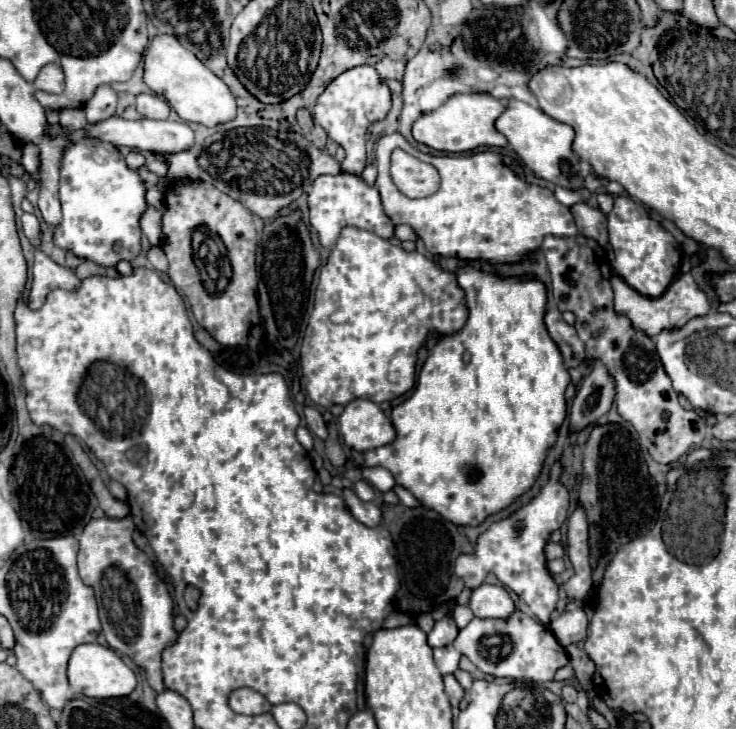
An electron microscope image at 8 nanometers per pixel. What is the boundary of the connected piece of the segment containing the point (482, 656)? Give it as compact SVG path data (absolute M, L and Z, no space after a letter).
M514 611L506 619L478 619L474 617L464 629L460 629L452 643L462 655L466 655L482 673L520 681L552 681L554 673L568 663L564 647L556 641L554 633L540 625L534 617Z

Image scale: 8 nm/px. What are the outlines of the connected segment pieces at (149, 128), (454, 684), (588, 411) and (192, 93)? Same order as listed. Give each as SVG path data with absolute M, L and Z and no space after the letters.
M110 117L104 121L98 121L94 125L88 125L88 137L112 143L116 147L126 145L130 149L138 151L154 151L154 153L180 153L186 149L192 149L194 145L194 131L188 123L176 123L176 121L128 121L122 117Z
M444 675L444 685L446 685L446 691L448 691L448 695L450 695L452 707L456 709L458 703L462 701L462 697L464 697L464 689L462 689L462 685L454 679L454 675Z
M594 363L592 373L582 381L574 401L572 401L572 415L570 415L570 431L582 431L588 425L598 423L612 407L616 397L612 377L600 365Z
M160 33L156 35L146 53L144 53L144 83L160 97L164 97L170 107L184 119L184 121L194 121L194 123L202 123L206 127L214 127L218 123L226 123L230 121L234 115L236 115L236 101L234 101L234 95L230 93L228 85L216 77L192 51L188 51L174 35L166 35L166 33Z

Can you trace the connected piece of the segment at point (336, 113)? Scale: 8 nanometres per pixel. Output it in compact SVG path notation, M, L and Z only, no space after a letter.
M360 65L338 75L320 93L314 105L314 121L328 133L332 141L344 147L346 159L342 161L342 171L350 175L360 175L366 165L366 131L370 125L382 121L392 107L392 95L384 79L372 65Z

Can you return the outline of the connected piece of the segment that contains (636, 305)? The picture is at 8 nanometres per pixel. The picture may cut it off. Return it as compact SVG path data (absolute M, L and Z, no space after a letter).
M684 273L678 279L674 279L672 285L666 289L666 293L660 297L640 295L618 275L614 275L610 281L612 281L612 289L614 289L614 309L618 313L628 315L630 321L638 329L644 329L650 337L660 333L660 329L678 329L686 321L690 321L692 317L700 317L700 315L706 315L710 311L708 295L698 287L698 283L694 281L694 277L690 273Z

